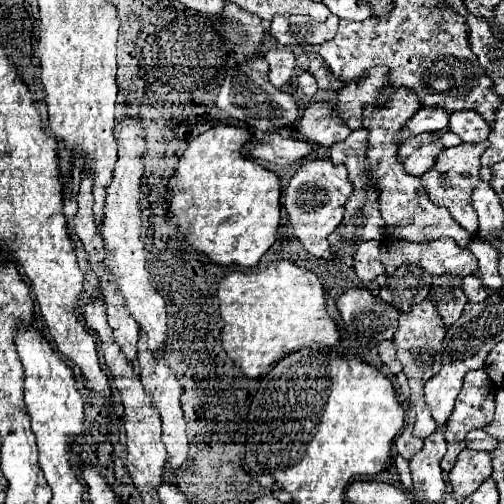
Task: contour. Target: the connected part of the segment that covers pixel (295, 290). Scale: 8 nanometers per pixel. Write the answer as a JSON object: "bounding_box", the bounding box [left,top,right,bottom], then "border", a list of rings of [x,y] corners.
{"bounding_box":[218,260,340,378],"border":[[[290,260],[270,262],[258,272],[230,272],[218,286],[220,316],[224,318],[222,348],[232,362],[240,364],[248,378],[268,372],[286,354],[317,344],[337,347],[340,334],[328,316],[324,288],[316,274]]]}

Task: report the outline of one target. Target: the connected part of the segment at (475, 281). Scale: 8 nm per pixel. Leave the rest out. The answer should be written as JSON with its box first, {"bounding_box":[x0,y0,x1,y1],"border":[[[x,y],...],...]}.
{"bounding_box":[464,274,486,302],"border":[[[474,274],[464,278],[464,292],[466,292],[466,298],[470,302],[482,302],[486,298],[486,288],[484,288],[482,280]]]}

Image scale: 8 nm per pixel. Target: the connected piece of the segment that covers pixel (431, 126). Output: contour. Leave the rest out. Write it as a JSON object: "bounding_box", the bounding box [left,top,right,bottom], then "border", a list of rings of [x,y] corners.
{"bounding_box":[398,106,450,140],"border":[[[424,106],[416,112],[416,116],[410,120],[410,124],[406,124],[406,132],[402,132],[402,136],[398,136],[398,138],[404,140],[404,138],[422,134],[422,132],[444,130],[448,126],[448,120],[450,120],[450,112],[446,112],[442,106]]]}

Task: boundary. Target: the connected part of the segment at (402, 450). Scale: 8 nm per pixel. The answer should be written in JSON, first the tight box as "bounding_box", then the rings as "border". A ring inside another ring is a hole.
{"bounding_box":[396,432,424,460],"border":[[[404,432],[396,438],[396,450],[406,460],[412,460],[412,456],[422,450],[422,446],[424,446],[424,442],[418,440],[416,436],[412,436],[410,432]]]}

